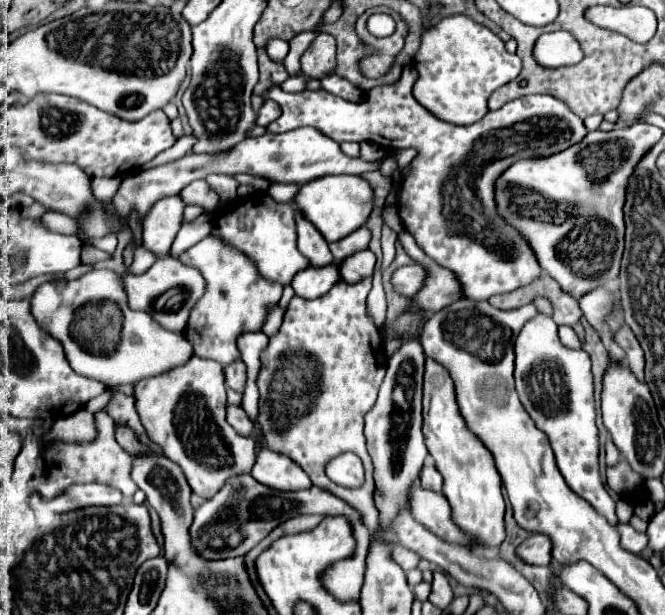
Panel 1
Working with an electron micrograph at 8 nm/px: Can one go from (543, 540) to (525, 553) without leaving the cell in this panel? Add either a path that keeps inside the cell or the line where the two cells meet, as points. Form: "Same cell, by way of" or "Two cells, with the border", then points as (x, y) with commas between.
Same cell, by way of (535, 548)

